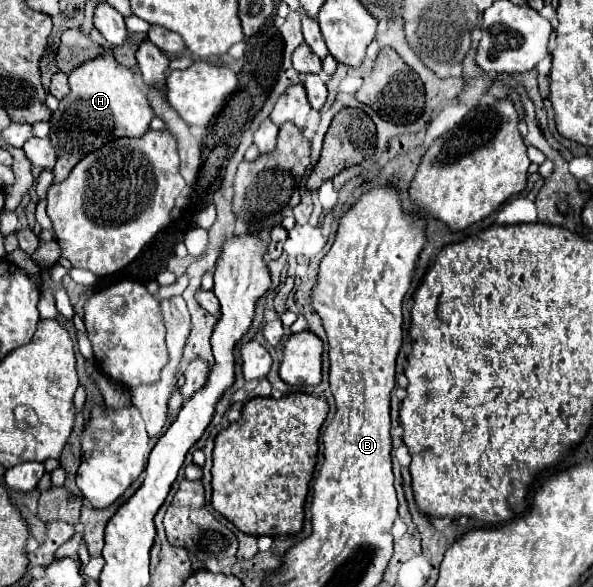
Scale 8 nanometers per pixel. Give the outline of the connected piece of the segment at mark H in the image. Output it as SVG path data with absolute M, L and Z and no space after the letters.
M111 54L75 68L69 74L69 86L71 92L59 102L59 108L49 120L49 140L57 152L57 164L53 168L55 184L61 184L81 158L115 138L141 138L155 116L145 92L135 84L131 70L121 66Z

